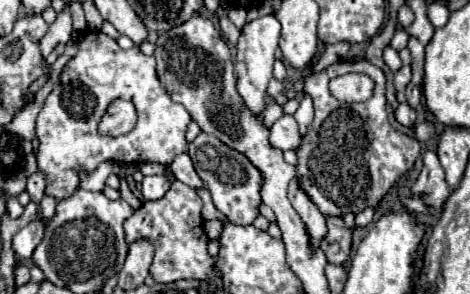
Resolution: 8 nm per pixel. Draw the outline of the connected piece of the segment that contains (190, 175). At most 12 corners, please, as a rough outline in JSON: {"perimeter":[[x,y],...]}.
{"perimeter":[[188,154],[170,164],[174,176],[186,186],[204,188]]}

